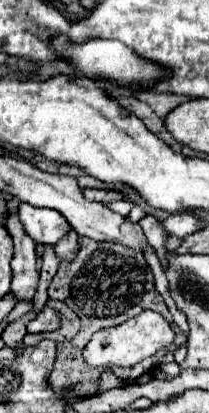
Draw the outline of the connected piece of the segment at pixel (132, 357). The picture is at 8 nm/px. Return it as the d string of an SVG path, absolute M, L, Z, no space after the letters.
M145 310L139 316L135 316L133 320L127 320L125 324L99 330L93 336L91 344L85 346L83 358L91 366L103 366L103 368L123 366L123 368L129 368L129 366L135 366L149 356L155 356L159 350L169 348L173 342L175 342L175 332L171 330L169 322L161 314Z

